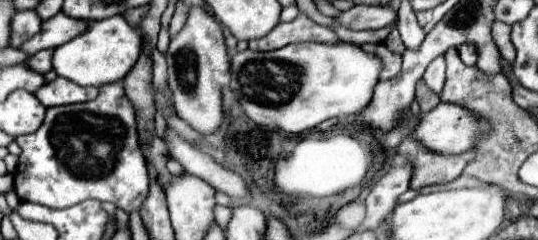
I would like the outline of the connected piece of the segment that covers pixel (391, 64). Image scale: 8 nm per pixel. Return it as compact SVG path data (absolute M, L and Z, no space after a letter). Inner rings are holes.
M372 43L372 45L362 45L362 49L366 53L376 53L382 61L382 73L380 73L380 81L388 81L388 79L394 79L398 73L400 73L400 67L402 67L402 55L400 53L394 53L390 51L384 43Z

